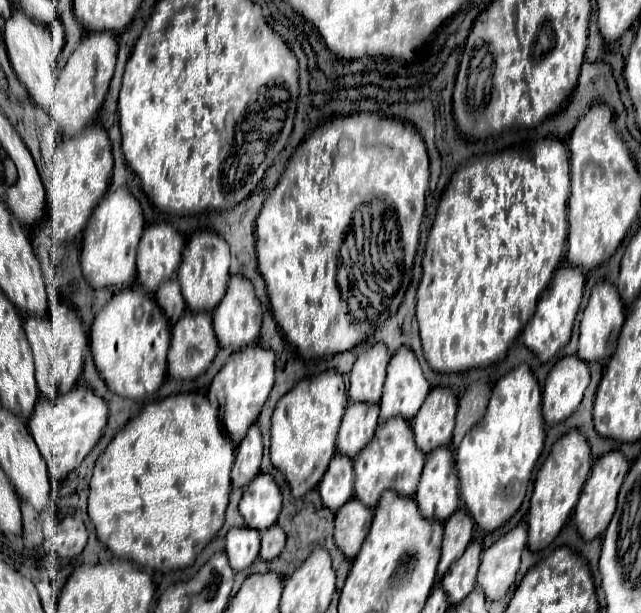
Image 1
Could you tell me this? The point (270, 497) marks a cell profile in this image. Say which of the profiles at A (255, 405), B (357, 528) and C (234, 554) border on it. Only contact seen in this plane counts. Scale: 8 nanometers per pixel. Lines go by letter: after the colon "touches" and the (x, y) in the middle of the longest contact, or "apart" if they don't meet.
A: apart
B: apart
C: touches (253, 527)

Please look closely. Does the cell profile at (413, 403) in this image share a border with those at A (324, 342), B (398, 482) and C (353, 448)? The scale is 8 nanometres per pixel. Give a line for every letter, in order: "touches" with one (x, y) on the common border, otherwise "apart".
A: apart
B: touches (395, 417)
C: touches (379, 413)

